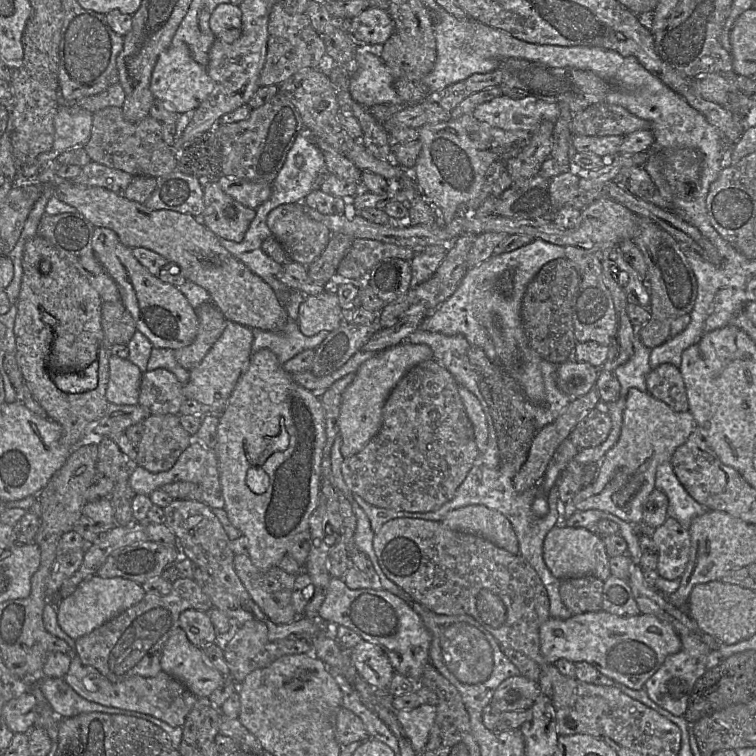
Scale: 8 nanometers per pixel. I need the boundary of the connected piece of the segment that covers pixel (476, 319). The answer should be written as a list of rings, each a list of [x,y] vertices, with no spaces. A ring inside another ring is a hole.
[[[533,238],[515,250],[492,255],[474,267],[468,268],[455,292],[437,309],[428,312],[418,329],[445,335],[463,335],[470,345],[483,349],[488,359],[497,363],[499,355],[502,354],[504,339],[510,343],[516,359],[518,358],[516,340],[520,343],[520,351],[526,340],[520,315],[526,287],[546,263],[564,256],[564,246],[541,238]],[[506,275],[509,275],[511,280],[511,290],[507,293],[502,290],[502,279]],[[497,318],[500,320],[502,332],[497,326]]]

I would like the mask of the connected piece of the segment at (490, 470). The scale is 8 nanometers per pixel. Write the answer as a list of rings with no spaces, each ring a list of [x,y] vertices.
[[[488,414],[486,418],[489,426],[487,449],[484,453],[479,455],[467,477],[457,489],[454,497],[440,508],[429,512],[407,512],[371,505],[357,495],[346,495],[345,497],[351,505],[355,502],[365,512],[370,520],[371,528],[375,533],[380,530],[383,524],[395,518],[442,521],[450,511],[468,505],[483,505],[502,513],[513,526],[519,543],[520,555],[534,568],[547,590],[550,602],[550,616],[552,618],[566,620],[574,614],[561,600],[560,586],[562,580],[556,578],[551,573],[543,559],[544,539],[552,528],[560,524],[563,517],[563,507],[559,499],[558,484],[556,483],[546,495],[549,505],[548,513],[545,516],[537,516],[533,512],[532,506],[535,499],[541,495],[539,487],[529,488],[525,491],[517,491],[513,484],[513,478],[524,464],[524,457],[515,457],[511,460],[501,461],[496,429],[490,414]]]

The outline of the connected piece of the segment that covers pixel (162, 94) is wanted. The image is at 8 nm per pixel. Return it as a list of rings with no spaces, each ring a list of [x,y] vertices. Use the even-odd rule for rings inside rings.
[[[185,43],[170,45],[159,56],[153,69],[150,90],[155,97],[167,104],[178,115],[195,110],[213,89],[206,66],[196,62]]]

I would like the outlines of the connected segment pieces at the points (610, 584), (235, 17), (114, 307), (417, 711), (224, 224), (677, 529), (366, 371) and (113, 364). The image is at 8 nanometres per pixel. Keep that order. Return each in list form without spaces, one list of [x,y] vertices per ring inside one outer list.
[[[613,575],[604,581],[602,610],[621,617],[641,614],[628,582]]]
[[[224,3],[212,12],[209,25],[217,39],[231,43],[241,36],[241,10],[238,5]]]
[[[122,300],[116,302],[103,302],[101,324],[108,349],[114,345],[126,345],[137,331],[135,322]]]
[[[429,704],[396,712],[396,718],[416,753],[421,752],[427,744],[435,717],[436,706]]]
[[[217,179],[204,182],[204,210],[202,223],[219,239],[234,242],[243,240],[256,215],[256,209],[247,207],[226,194]]]
[[[667,517],[662,525],[649,530],[658,549],[656,570],[660,577],[667,580],[679,579],[690,556],[689,530],[672,517]]]
[[[405,340],[376,353],[372,358],[361,364],[356,371],[354,380],[341,394],[337,426],[342,438],[340,451],[344,458],[360,452],[379,432],[383,422],[383,407],[400,379],[412,367],[431,359],[433,359],[433,351],[428,345],[412,344]]]
[[[109,357],[109,380],[106,398],[109,403],[137,405],[142,372],[128,359]]]

